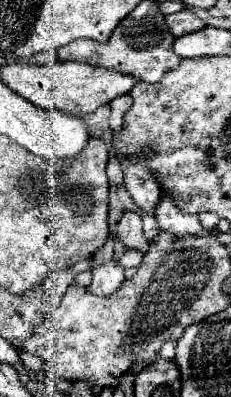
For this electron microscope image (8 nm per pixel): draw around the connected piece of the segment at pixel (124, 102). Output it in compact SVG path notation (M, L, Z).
M122 94L122 96L116 96L112 102L110 102L110 128L112 130L120 130L120 120L124 116L124 112L128 112L132 106L132 98L130 94Z

